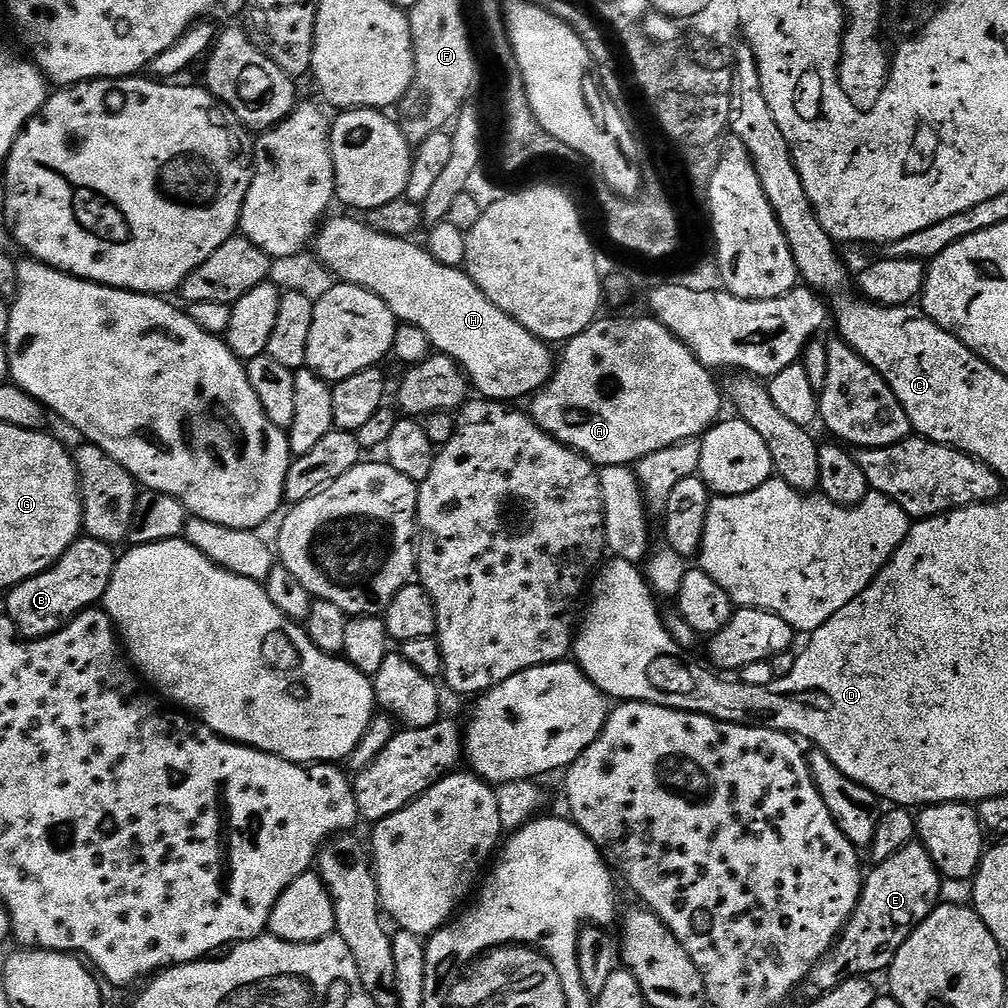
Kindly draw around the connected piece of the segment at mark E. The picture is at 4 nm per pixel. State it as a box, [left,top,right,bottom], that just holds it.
[806,842,942,994]

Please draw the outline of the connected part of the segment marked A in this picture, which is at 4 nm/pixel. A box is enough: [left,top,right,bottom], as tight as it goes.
[530,314,722,468]

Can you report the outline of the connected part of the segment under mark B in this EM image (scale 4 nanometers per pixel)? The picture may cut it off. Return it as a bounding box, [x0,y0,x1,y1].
[6,534,118,640]

